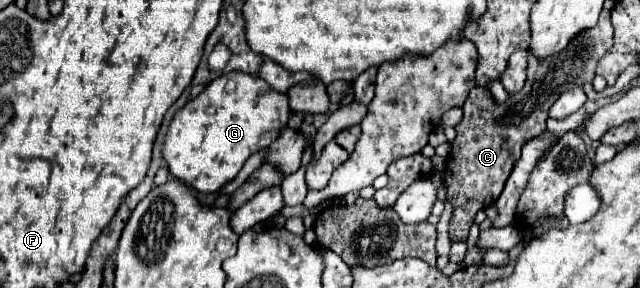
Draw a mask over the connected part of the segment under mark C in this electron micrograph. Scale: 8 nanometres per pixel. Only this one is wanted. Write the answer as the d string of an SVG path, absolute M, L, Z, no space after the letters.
M600 17L596 27L578 33L578 37L574 37L574 41L570 41L570 45L566 45L566 49L562 49L562 53L550 55L550 57L546 57L542 61L538 61L538 57L534 57L534 53L528 53L530 65L528 65L526 85L524 85L524 89L520 93L510 95L510 99L506 103L500 105L500 103L492 101L488 89L484 89L484 87L474 87L470 91L470 95L468 95L464 107L462 107L464 117L456 125L458 135L456 135L454 143L452 143L452 153L446 159L446 175L444 175L444 185L446 185L446 191L448 191L448 199L452 201L452 207L454 207L454 215L450 219L450 237L452 237L452 241L456 241L454 237L468 237L468 231L470 231L470 227L474 223L474 215L480 209L486 209L486 207L494 205L494 201L498 199L498 195L504 189L504 183L506 183L514 163L520 157L522 145L528 139L540 135L546 129L546 119L548 119L550 105L568 87L572 87L572 85L582 87L584 83L592 81L594 75L596 75L594 71L596 71L598 61L602 59L602 55L610 47L612 47L612 23L610 23L610 17Z

